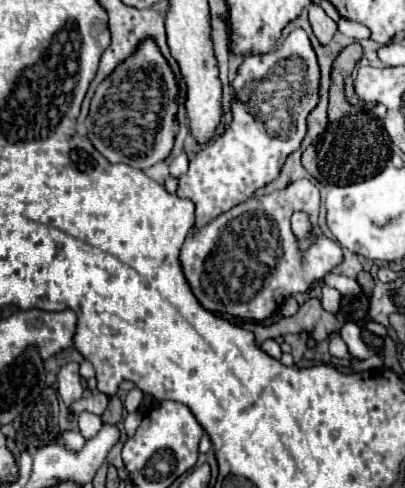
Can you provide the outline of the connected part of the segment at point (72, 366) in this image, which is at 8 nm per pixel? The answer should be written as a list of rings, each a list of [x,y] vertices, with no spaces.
[[[66,363],[62,365],[62,369],[58,371],[58,393],[70,413],[70,419],[76,415],[70,405],[74,401],[78,401],[84,393],[84,385],[82,385],[82,377],[78,373],[78,363]]]

